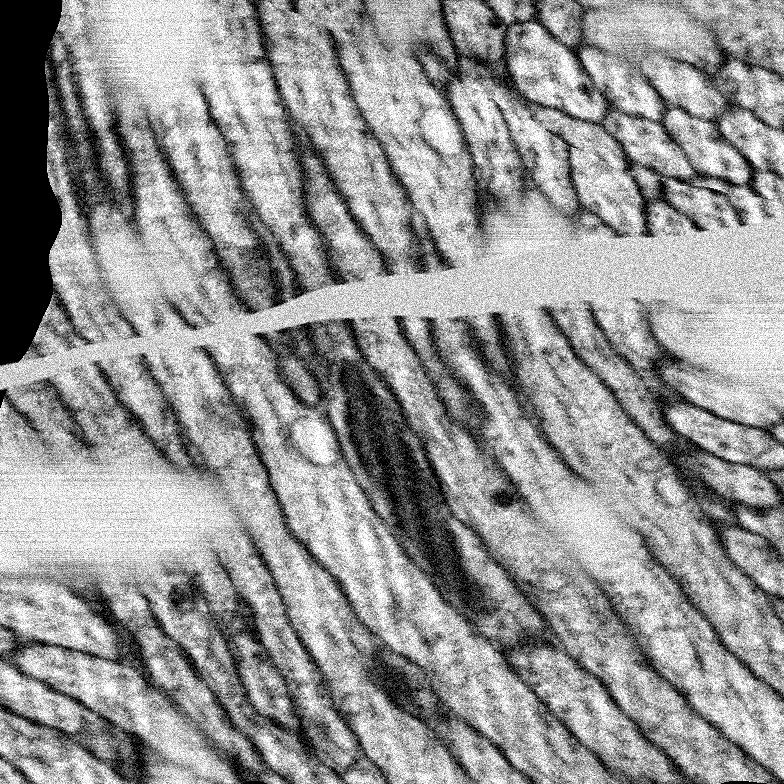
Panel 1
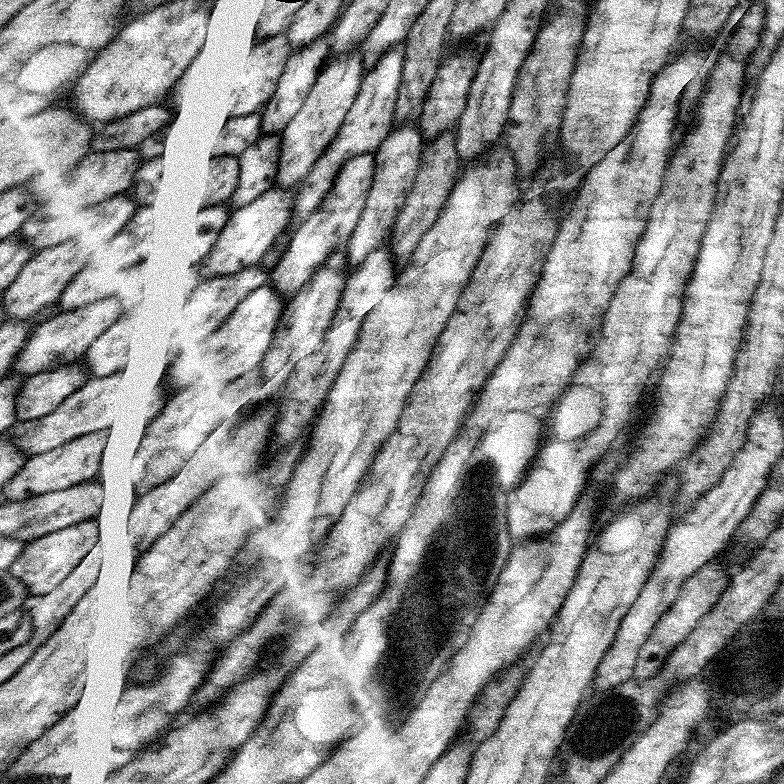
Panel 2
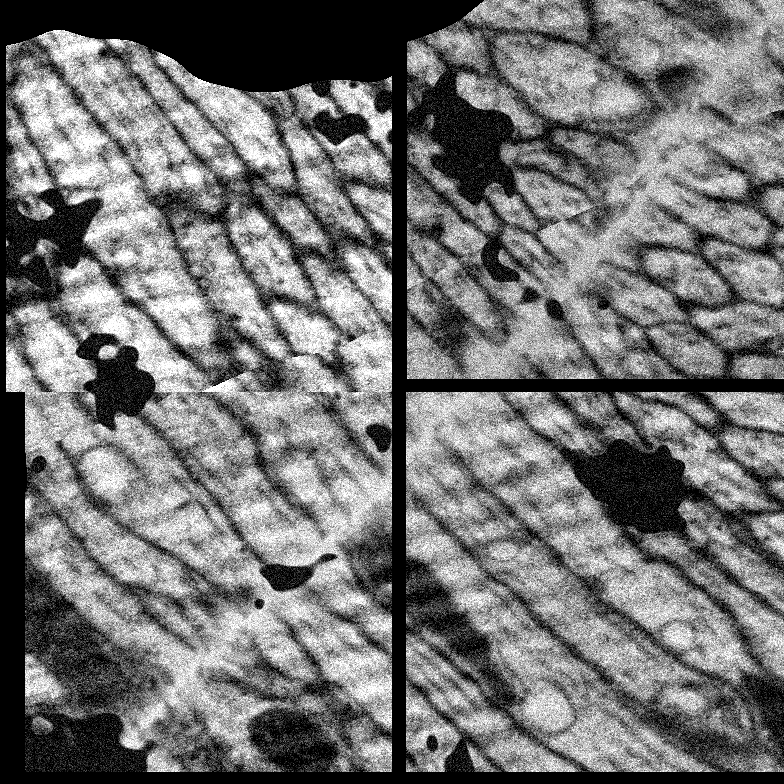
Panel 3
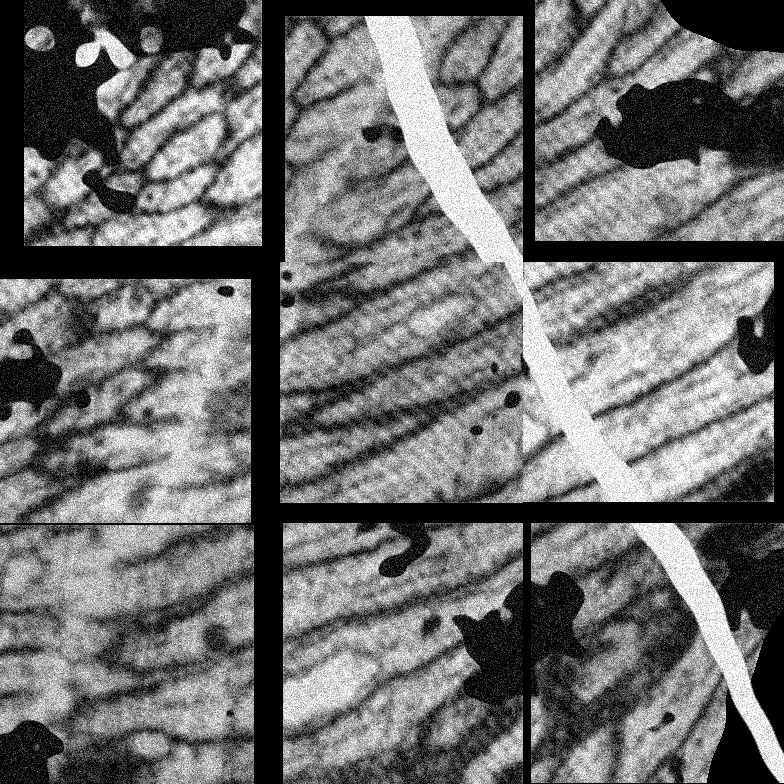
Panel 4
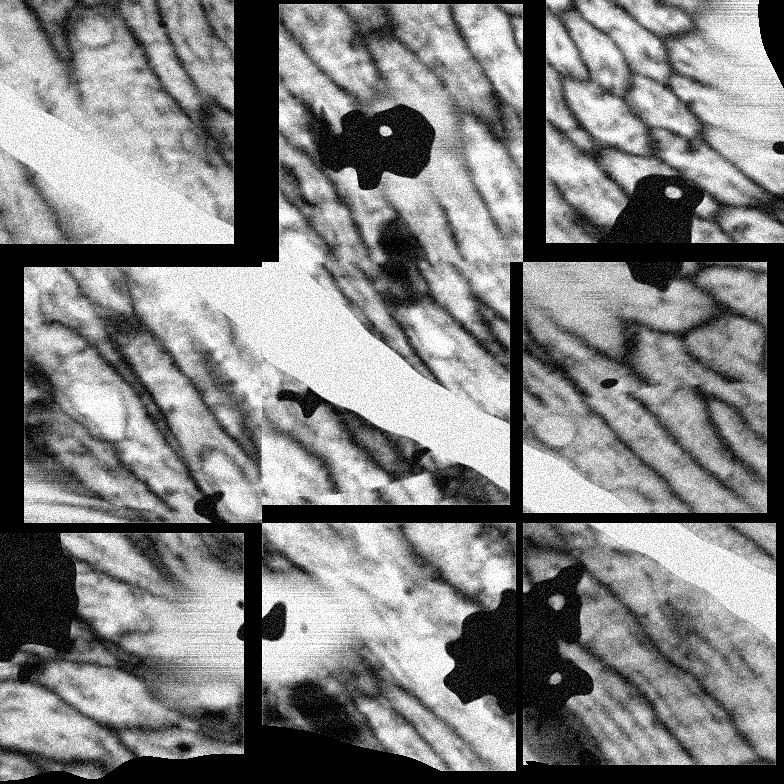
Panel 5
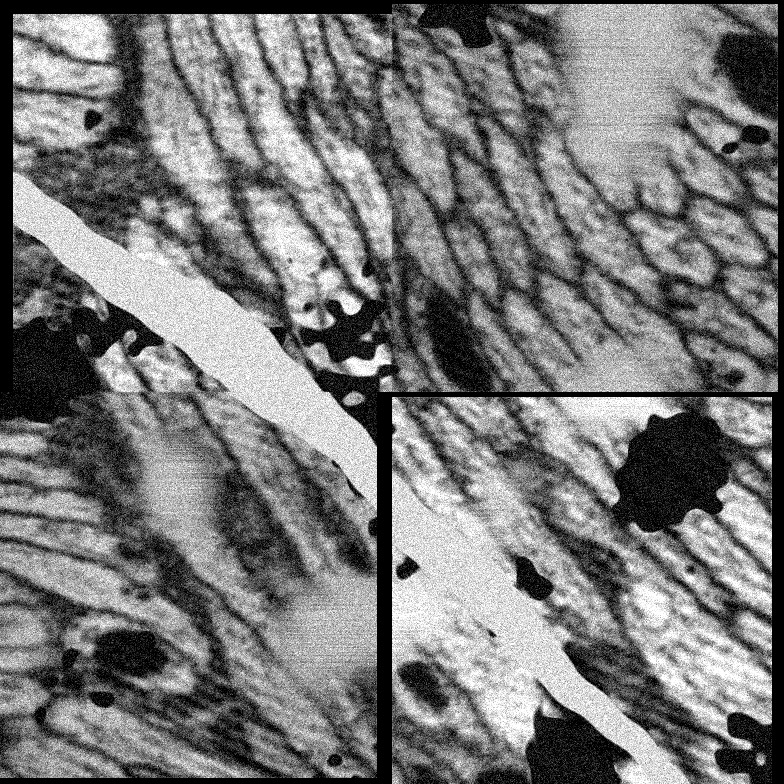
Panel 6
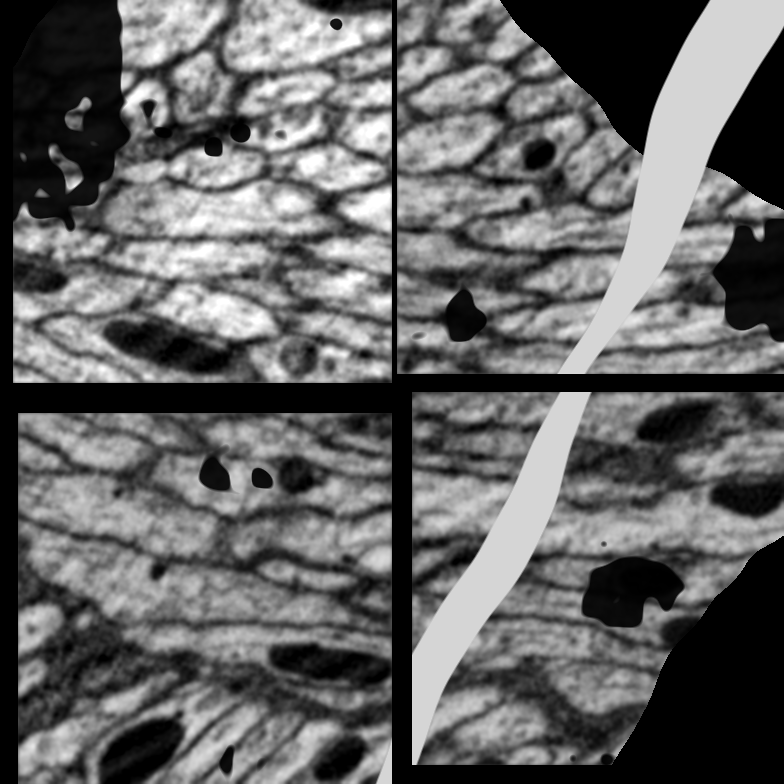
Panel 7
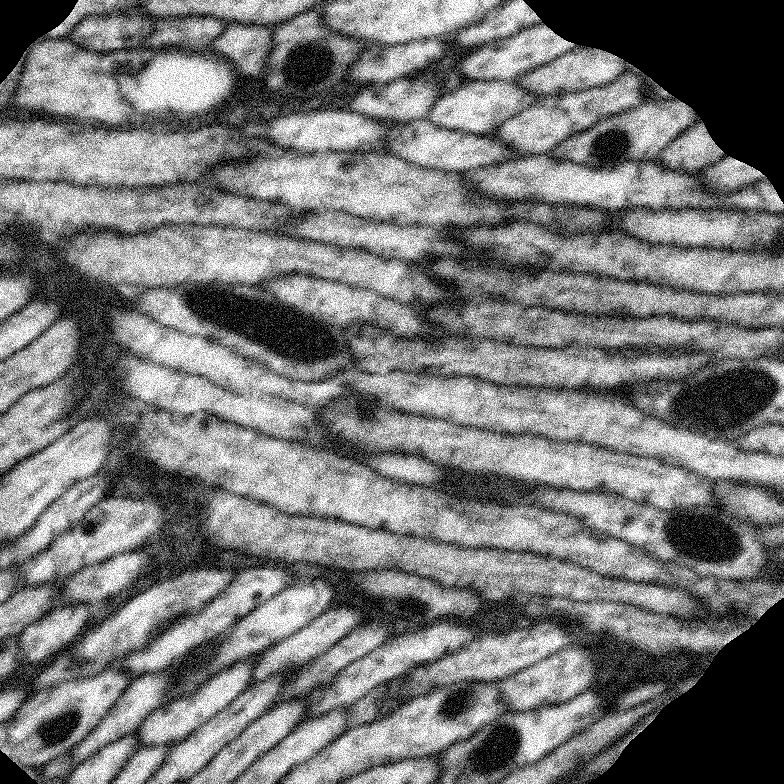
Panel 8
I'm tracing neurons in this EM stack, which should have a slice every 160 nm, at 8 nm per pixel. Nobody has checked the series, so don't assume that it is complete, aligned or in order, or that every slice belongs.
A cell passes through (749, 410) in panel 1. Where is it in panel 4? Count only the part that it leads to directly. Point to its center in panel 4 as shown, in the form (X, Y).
(552, 30)

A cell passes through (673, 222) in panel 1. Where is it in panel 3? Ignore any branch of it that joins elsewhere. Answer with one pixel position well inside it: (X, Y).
(693, 353)

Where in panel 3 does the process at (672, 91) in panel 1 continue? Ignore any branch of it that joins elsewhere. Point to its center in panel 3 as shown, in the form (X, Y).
(736, 223)

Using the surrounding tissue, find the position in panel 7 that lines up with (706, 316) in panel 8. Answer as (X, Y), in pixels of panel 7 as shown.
(692, 332)

